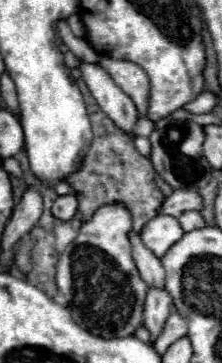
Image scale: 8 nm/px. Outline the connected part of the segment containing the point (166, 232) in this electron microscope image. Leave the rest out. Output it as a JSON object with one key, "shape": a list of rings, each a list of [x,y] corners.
{"shape":[[[156,216],[142,228],[142,240],[156,256],[164,256],[182,234],[182,226],[178,226],[178,220],[172,216]]]}

